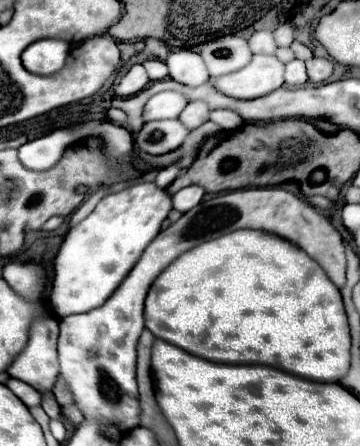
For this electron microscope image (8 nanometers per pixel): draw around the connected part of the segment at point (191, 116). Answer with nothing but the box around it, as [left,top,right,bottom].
[180,100,210,130]

